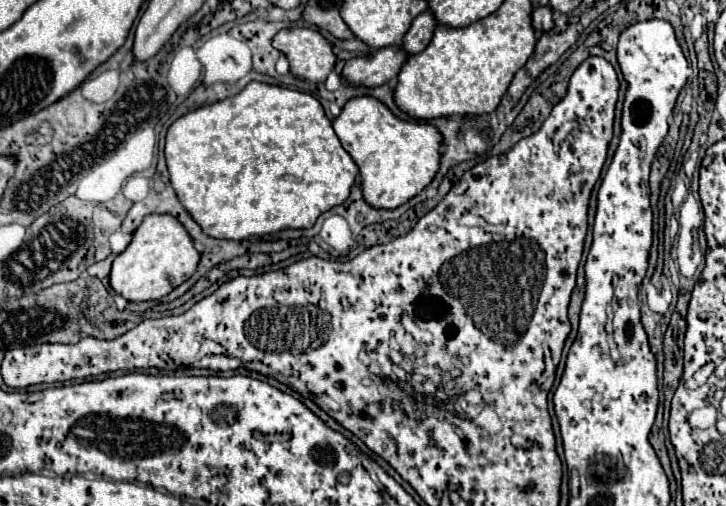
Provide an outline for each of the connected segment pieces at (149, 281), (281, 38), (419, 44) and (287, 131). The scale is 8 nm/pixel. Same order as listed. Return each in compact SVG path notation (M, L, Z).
M151 214L133 232L133 238L125 252L117 254L111 264L109 284L129 302L161 300L173 288L189 280L199 264L199 252L193 248L193 240L187 230L169 214Z
M287 28L273 36L273 48L289 60L291 74L307 82L325 82L335 66L331 44L313 28Z
M431 12L419 14L411 22L411 28L407 30L407 34L403 36L401 50L405 54L419 54L419 52L423 52L425 46L429 44L429 40L431 40L431 36L433 36L435 26L437 26L437 22L435 22L435 18L433 18Z
M251 82L237 96L219 100L215 104L209 104L209 106L203 106L197 110L191 110L185 116L177 118L169 126L167 136L165 136L165 160L167 160L171 188L175 190L181 206L191 214L191 218L195 218L195 222L201 226L203 234L207 234L211 238L219 238L219 240L247 240L251 236L275 234L275 232L281 232L287 228L311 228L323 212L327 212L333 206L339 206L347 200L349 190L359 174L351 156L341 148L339 138L333 132L331 120L325 116L323 106L311 94L303 94L303 92L297 92L291 88L281 88L281 86L263 84L263 82Z

